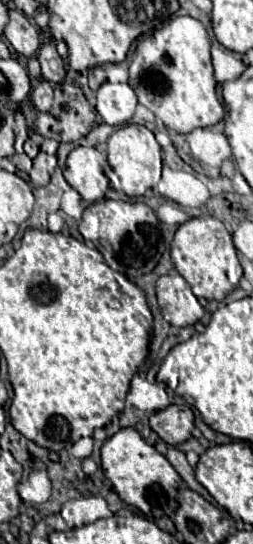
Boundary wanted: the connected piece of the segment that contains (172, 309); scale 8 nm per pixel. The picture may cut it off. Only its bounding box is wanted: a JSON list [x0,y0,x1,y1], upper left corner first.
[156,275,204,327]

